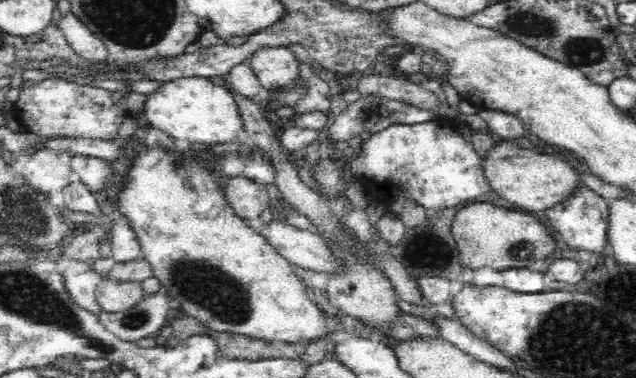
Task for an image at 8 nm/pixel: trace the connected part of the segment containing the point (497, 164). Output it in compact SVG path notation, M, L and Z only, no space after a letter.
M504 139L491 148L484 159L484 172L491 185L491 190L512 205L520 205L526 211L546 211L554 205L570 199L582 187L580 175L576 175L574 167L556 155L546 155L537 150L523 149L511 140Z

